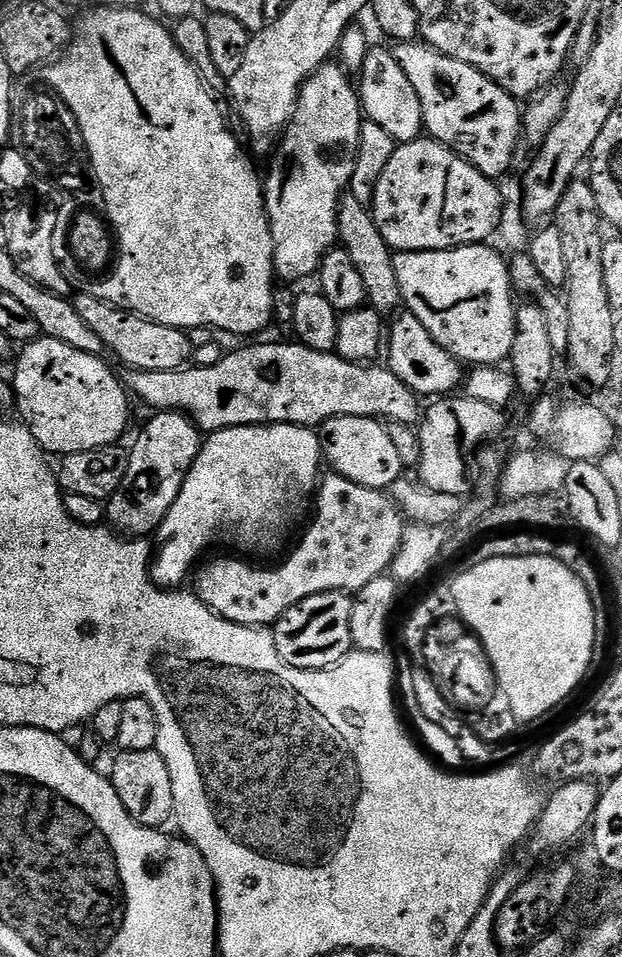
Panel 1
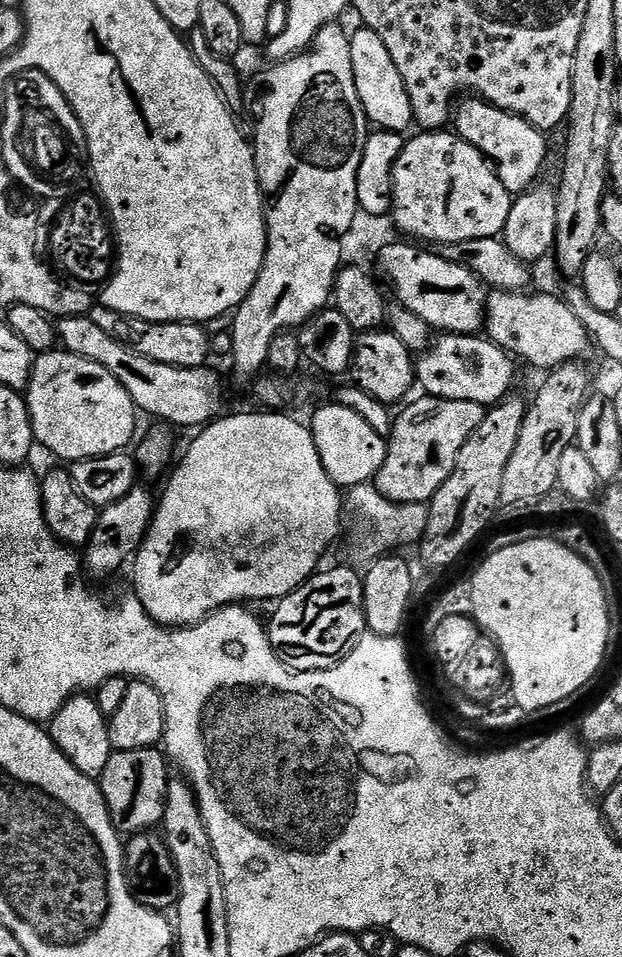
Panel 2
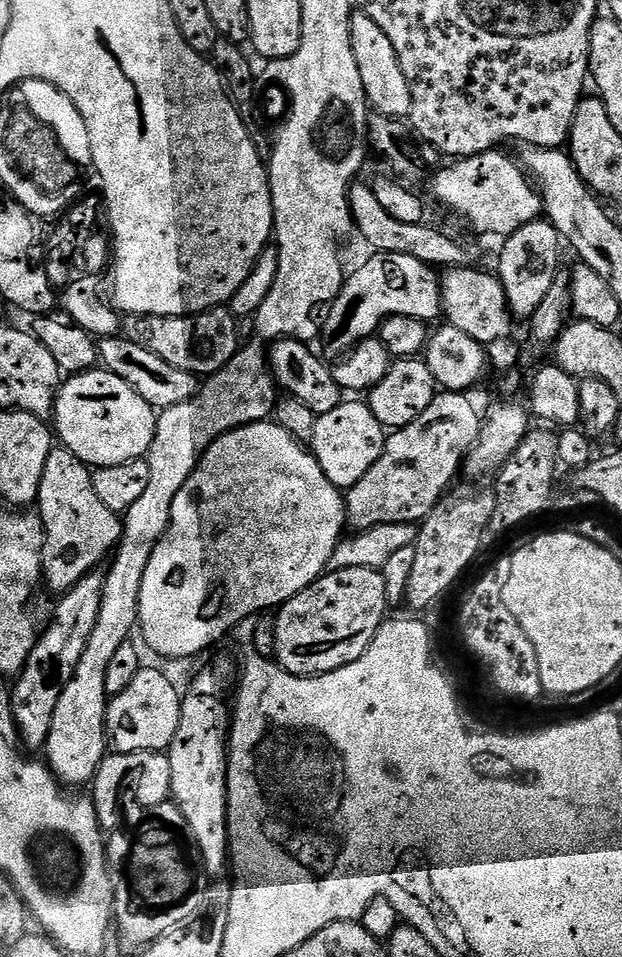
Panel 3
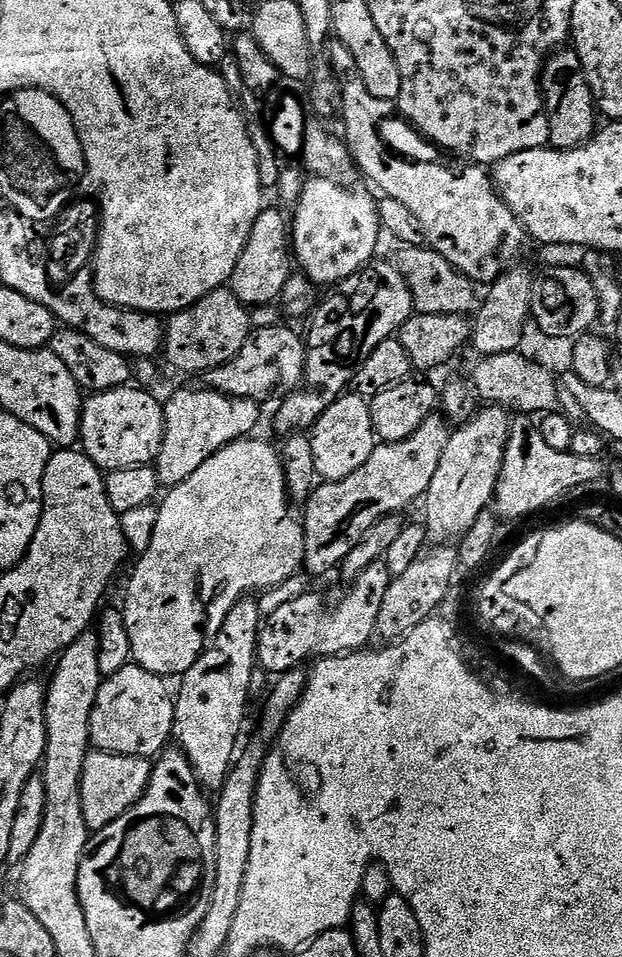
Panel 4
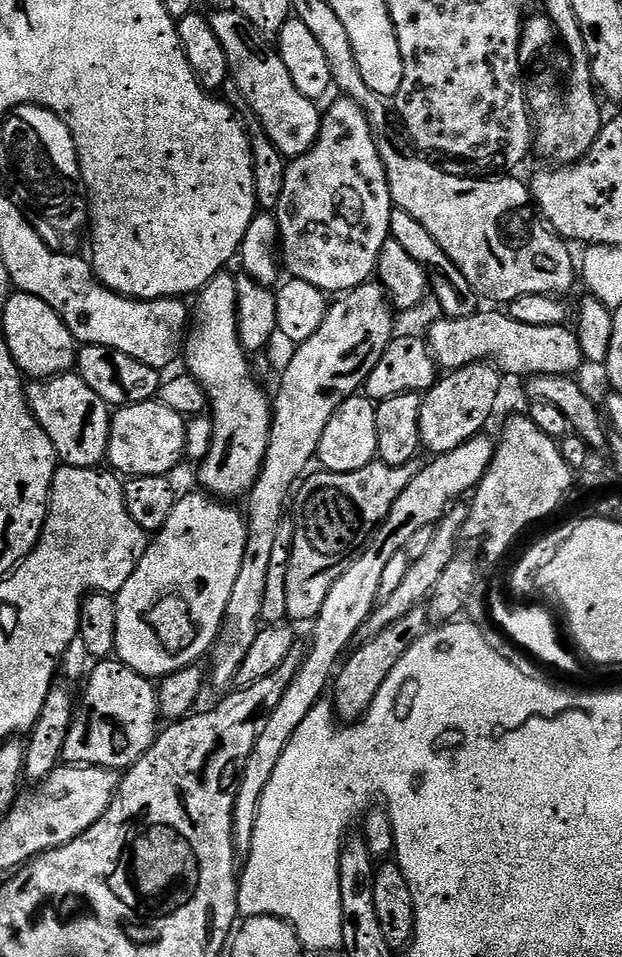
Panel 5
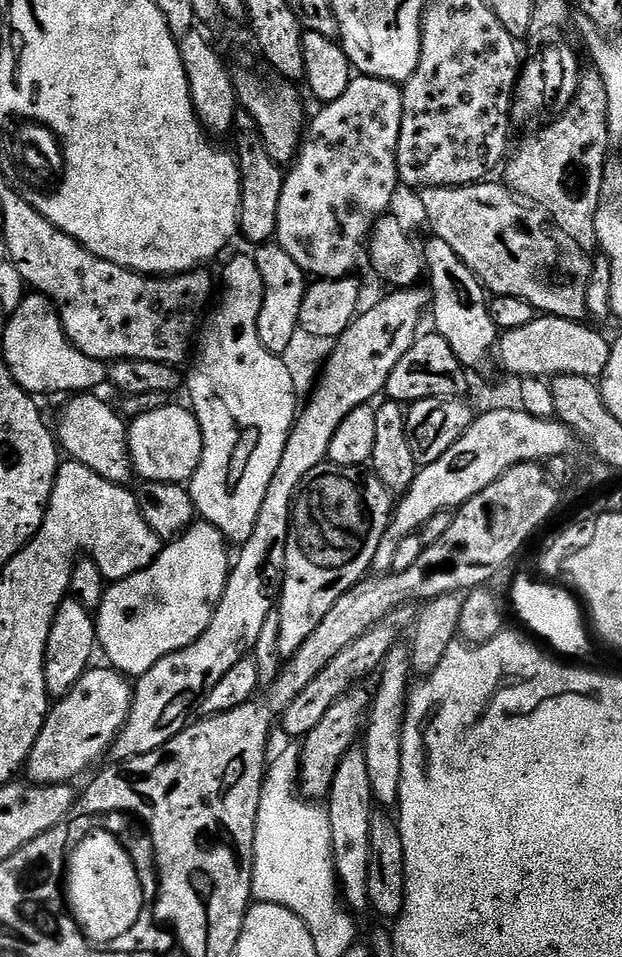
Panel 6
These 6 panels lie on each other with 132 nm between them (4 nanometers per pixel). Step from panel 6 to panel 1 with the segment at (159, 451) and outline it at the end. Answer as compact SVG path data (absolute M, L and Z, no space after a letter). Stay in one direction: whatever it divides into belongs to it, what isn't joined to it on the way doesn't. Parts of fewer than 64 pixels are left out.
M41 335L39 340L32 340L19 349L20 357L16 360L16 377L10 383L14 389L14 400L20 404L23 423L28 425L30 434L34 434L36 443L45 453L57 452L63 458L95 448L107 448L115 445L116 440L124 432L128 424L129 393L125 385L107 368L101 357L91 356L82 350L74 350L74 346L66 346L66 342L58 342L54 338Z

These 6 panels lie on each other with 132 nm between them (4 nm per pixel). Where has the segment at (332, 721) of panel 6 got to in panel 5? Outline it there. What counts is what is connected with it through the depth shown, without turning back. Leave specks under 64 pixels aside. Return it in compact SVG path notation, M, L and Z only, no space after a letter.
M427 607L412 608L410 614L406 614L404 618L398 618L398 622L394 622L374 638L363 641L359 645L361 648L358 649L359 647L357 647L339 665L334 677L334 692L336 688L334 707L337 717L341 721L355 722L368 711L378 694L378 690L382 690L382 682L386 682L386 678L390 678L390 670L394 670L394 666L398 666L402 654L406 654L406 650L410 650L410 646L414 646L418 637L429 631L429 628L430 617Z

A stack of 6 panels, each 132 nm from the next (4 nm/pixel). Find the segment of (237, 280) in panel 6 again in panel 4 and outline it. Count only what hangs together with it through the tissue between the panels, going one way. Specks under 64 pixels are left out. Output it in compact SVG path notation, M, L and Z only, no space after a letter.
M256 439L236 440L224 448L219 448L210 459L202 462L202 466L198 466L198 470L194 470L194 474L190 474L190 478L169 487L168 497L166 492L156 508L158 526L154 526L154 538L150 538L150 546L147 550L139 553L140 561L137 562L136 569L132 572L132 581L128 584L128 601L122 604L126 630L130 634L132 659L141 668L150 670L156 676L165 678L183 676L186 670L190 670L190 666L194 666L194 662L198 662L198 658L212 641L214 634L218 634L222 622L226 622L226 614L230 614L230 610L238 601L245 599L249 594L256 594L252 592L262 591L263 588L276 588L279 584L286 583L296 571L301 571L304 562L304 525L297 517L296 520L292 517L293 509L290 507L287 482L284 480L281 453L275 447L272 449L266 441Z

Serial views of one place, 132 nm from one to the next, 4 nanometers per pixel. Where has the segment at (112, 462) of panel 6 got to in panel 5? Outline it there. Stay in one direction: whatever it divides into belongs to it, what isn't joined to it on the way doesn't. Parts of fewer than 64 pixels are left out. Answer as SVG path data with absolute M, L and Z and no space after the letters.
M75 371L27 385L28 405L34 418L54 442L56 459L70 468L95 468L105 463L112 429L110 406Z

